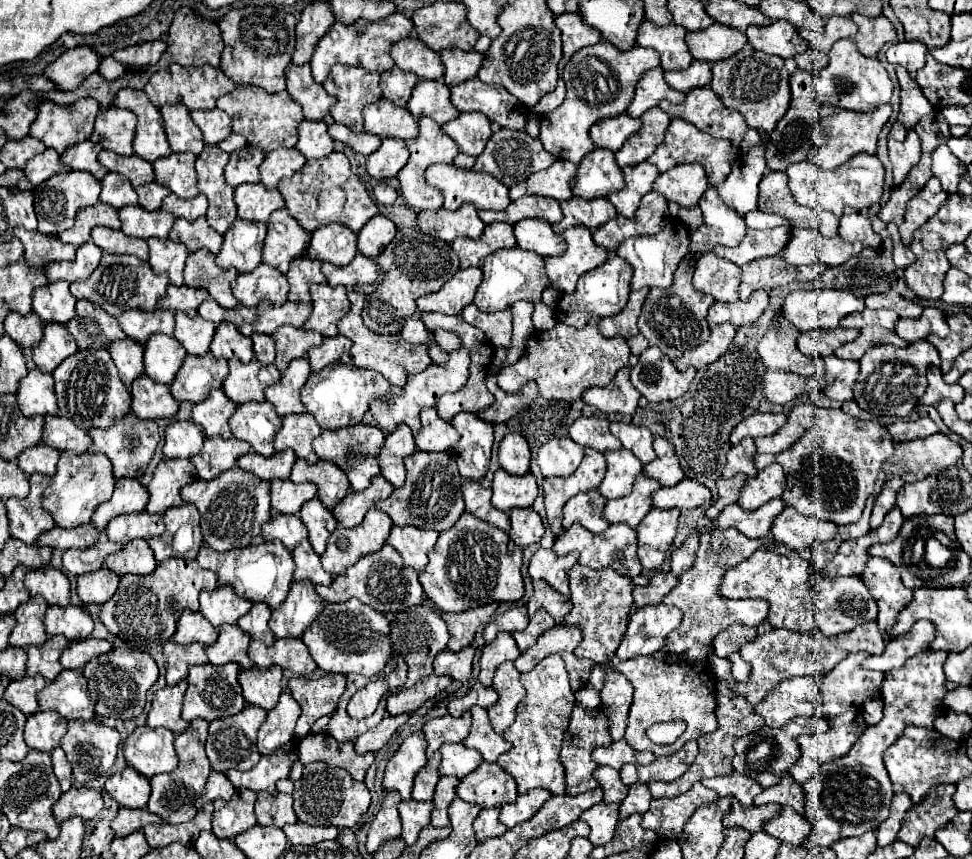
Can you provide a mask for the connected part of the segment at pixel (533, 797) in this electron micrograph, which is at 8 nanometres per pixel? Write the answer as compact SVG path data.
M541 788L529 790L527 794L519 794L513 804L503 804L501 806L499 820L507 828L513 828L513 826L529 820L543 806L543 802L549 800L549 798L551 798L551 794L549 792L543 792Z

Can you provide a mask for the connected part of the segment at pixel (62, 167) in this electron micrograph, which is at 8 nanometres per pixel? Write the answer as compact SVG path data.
M47 148L43 154L37 154L35 158L31 158L27 162L25 176L29 178L29 182L33 184L33 188L37 188L47 178L51 178L51 176L55 176L59 172L67 172L67 170L71 170L71 168L61 162L59 154L53 148Z

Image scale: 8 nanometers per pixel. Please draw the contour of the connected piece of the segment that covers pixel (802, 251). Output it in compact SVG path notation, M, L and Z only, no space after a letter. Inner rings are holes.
M795 228L791 232L791 240L787 248L781 252L781 256L793 264L813 264L815 260L823 260L827 266L837 266L847 262L851 256L859 254L863 250L861 244L845 242L839 236L825 238L817 230L809 228Z

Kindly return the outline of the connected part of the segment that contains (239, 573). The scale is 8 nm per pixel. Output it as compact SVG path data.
M263 542L259 546L233 548L229 552L217 552L203 544L195 560L203 568L213 570L217 574L219 584L231 584L241 598L247 598L251 602L263 602L269 608L281 606L281 600L285 600L295 572L293 556L281 542Z

